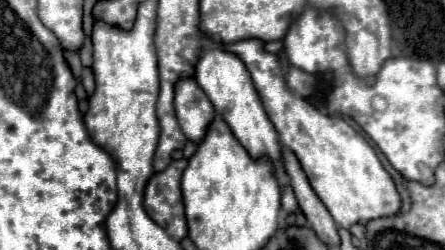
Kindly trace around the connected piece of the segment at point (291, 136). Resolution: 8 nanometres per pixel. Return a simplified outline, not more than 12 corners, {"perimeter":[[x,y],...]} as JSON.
{"perimeter":[[261,40],[245,62],[279,140],[339,228],[393,216],[399,192],[343,118],[293,96]]}

